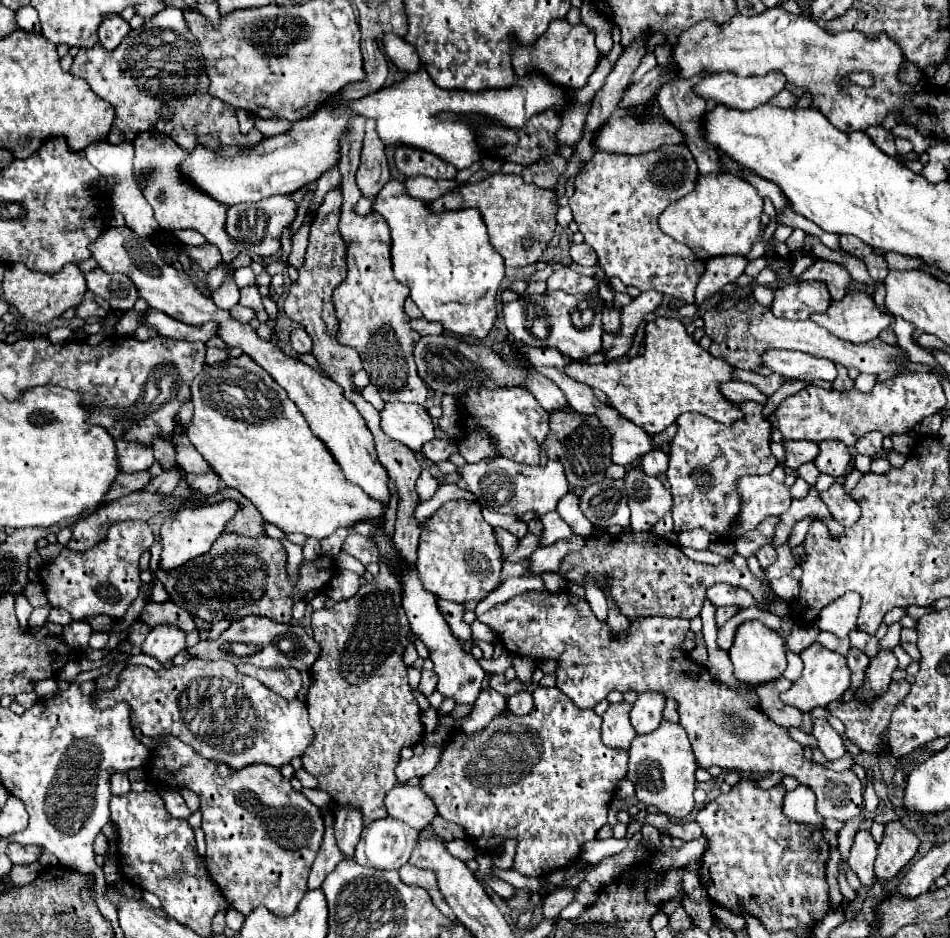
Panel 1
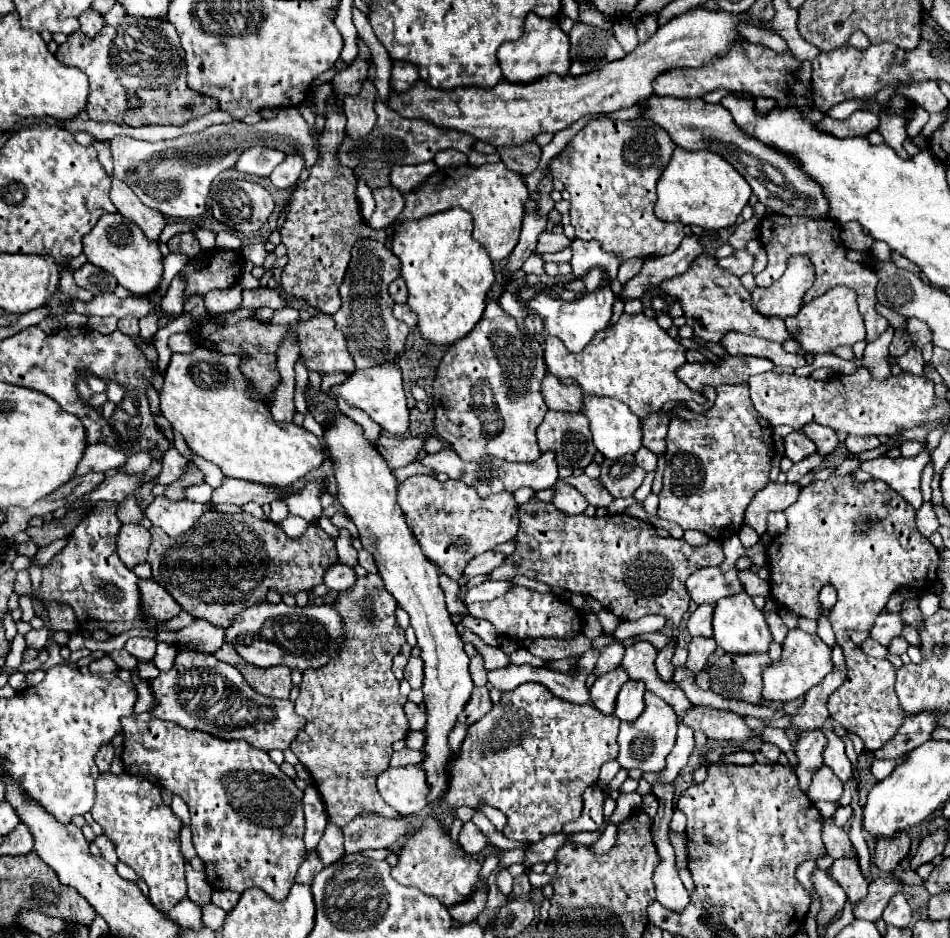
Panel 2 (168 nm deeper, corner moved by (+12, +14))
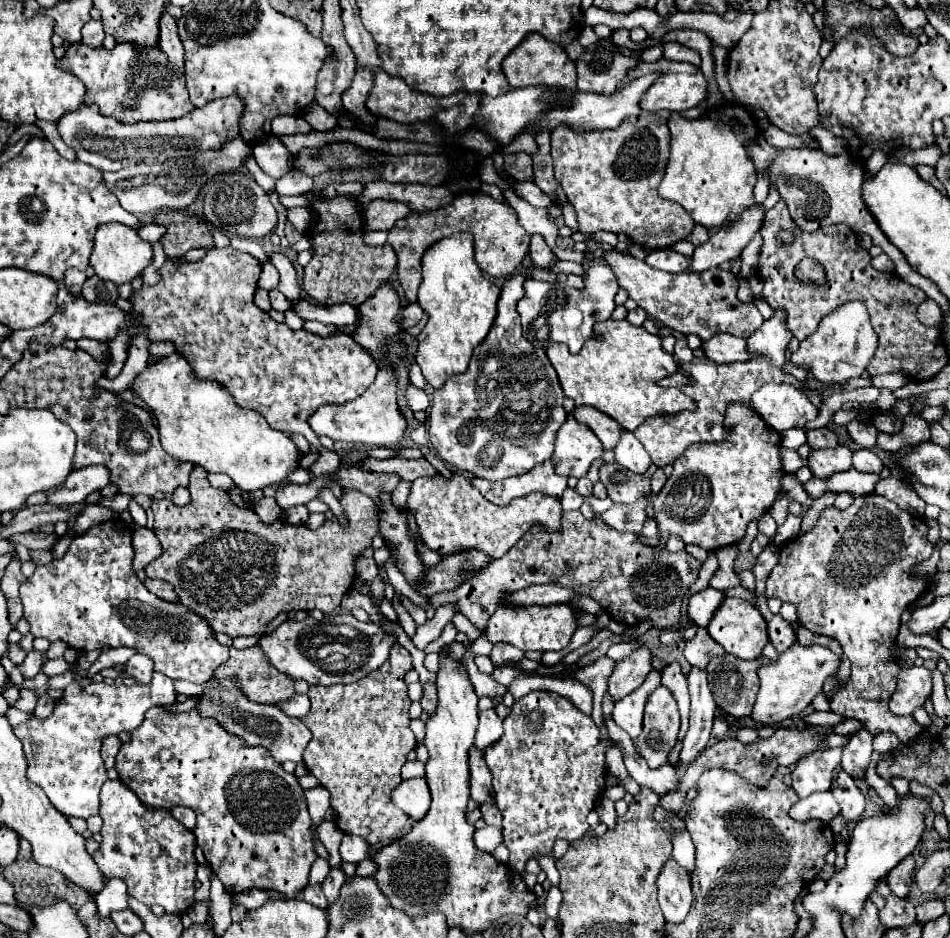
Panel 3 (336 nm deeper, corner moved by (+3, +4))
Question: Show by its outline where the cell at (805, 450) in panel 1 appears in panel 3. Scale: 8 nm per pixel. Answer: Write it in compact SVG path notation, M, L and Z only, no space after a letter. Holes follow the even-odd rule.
M837 446L833 450L811 450L807 466L817 478L829 478L835 472L851 468L851 450Z

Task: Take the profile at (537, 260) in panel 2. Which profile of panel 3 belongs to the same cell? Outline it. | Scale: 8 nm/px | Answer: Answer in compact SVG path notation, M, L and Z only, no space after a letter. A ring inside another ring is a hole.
M555 262L555 264L551 264L549 268L547 268L549 272L555 272L555 274L559 274L559 272L567 272L567 274L583 274L583 268L581 268L581 264L577 264L577 262Z

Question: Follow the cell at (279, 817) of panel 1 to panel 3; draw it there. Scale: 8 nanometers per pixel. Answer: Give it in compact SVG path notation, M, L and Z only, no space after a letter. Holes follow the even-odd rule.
M157 706L145 714L141 728L131 732L131 740L121 746L115 768L123 784L127 784L149 808L171 810L173 806L185 806L195 810L197 844L213 874L223 882L231 896L259 888L279 892L283 898L293 900L307 886L309 870L317 854L311 842L311 818L303 788L299 786L297 776L287 774L265 748L241 744L241 738L225 732L215 720L201 718L197 710L169 714Z

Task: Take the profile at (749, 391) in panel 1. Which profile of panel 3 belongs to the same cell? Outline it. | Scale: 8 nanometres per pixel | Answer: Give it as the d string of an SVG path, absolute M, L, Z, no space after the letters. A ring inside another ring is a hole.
M679 338L677 344L675 344L675 358L679 362L691 362L695 356L693 356L693 350L687 346L687 340L685 338Z

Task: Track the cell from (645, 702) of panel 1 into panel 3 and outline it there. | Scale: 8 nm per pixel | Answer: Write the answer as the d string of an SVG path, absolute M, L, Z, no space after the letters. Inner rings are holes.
M651 670L645 678L645 682L633 690L631 694L627 694L625 698L621 698L621 702L617 702L617 708L613 708L613 720L631 736L637 738L641 734L643 728L643 710L645 710L645 702L649 698L649 692L653 692L657 686L661 684L661 672L659 670Z

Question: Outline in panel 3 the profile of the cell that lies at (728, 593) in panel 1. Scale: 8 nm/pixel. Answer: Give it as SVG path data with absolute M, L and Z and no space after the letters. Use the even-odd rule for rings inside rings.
M705 588L689 598L687 604L687 616L697 624L697 626L707 626L721 602L725 600L725 592L715 590L715 588Z

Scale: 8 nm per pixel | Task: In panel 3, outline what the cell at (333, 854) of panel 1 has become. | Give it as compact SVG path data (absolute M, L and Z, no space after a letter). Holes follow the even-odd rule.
M309 884L305 886L305 890L301 892L301 898L313 906L319 906L319 908L327 908L327 898L321 890L321 884Z

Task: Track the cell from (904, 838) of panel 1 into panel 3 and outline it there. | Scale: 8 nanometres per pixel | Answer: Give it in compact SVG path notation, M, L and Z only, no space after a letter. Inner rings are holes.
M907 856L901 864L897 864L897 868L893 868L893 872L887 874L887 884L897 896L905 898L911 890L913 874L915 874L915 858Z

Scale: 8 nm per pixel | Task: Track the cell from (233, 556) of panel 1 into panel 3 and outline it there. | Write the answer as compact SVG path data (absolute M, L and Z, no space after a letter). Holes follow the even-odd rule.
M195 466L189 478L191 502L187 506L175 506L171 500L153 500L151 510L155 514L155 528L163 554L151 562L145 572L149 578L165 580L173 586L181 604L191 612L199 614L213 632L223 632L231 638L235 636L263 636L271 620L279 612L289 610L321 610L323 614L335 612L339 608L343 594L353 584L355 578L355 560L371 546L373 536L377 534L377 516L373 516L373 500L357 490L343 490L341 506L347 512L349 526L343 530L337 518L325 520L319 530L309 530L303 526L287 524L279 520L275 524L263 524L253 510L235 508L223 490L217 490L209 484L207 472L201 466Z

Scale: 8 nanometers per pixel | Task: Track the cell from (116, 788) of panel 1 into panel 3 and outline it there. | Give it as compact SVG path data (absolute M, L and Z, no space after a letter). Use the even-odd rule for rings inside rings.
M107 736L105 738L105 744L101 748L101 754L103 754L103 760L105 760L105 768L115 768L115 758L117 758L117 752L121 748L121 742L117 736Z

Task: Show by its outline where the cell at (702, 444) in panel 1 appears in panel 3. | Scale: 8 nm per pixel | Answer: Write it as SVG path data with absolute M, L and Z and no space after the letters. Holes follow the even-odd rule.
M729 404L725 414L725 426L729 426L729 436L723 442L691 444L683 456L673 462L673 474L663 486L663 490L653 496L655 516L659 516L659 546L663 548L669 534L677 534L685 544L697 544L705 550L717 550L723 546L737 544L747 530L747 524L765 512L777 498L783 478L781 466L781 436L777 430L769 428L753 408L747 404Z

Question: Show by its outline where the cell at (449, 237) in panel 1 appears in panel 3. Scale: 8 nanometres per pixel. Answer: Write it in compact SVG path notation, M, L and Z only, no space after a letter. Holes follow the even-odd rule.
M457 232L441 238L421 258L423 280L419 286L417 304L429 316L421 334L417 336L417 364L425 380L439 388L449 376L465 372L471 360L471 352L487 336L495 316L499 286L489 282L473 256L473 236L469 232Z

